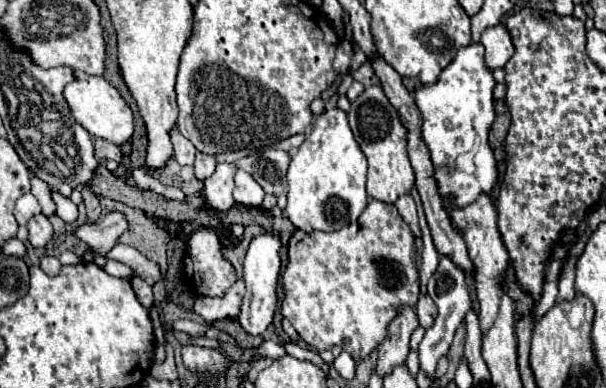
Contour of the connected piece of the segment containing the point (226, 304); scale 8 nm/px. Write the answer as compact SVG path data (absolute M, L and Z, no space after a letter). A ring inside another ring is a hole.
M236 280L224 296L198 296L194 312L200 314L208 324L224 318L236 318L240 312L240 298L244 296L244 280Z

